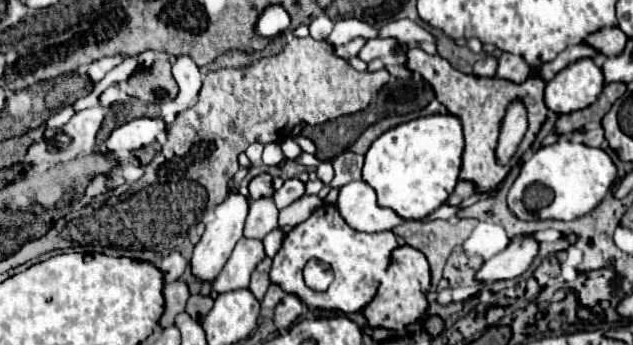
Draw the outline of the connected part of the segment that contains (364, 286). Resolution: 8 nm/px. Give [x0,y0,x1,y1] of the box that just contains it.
[270,203,398,313]

